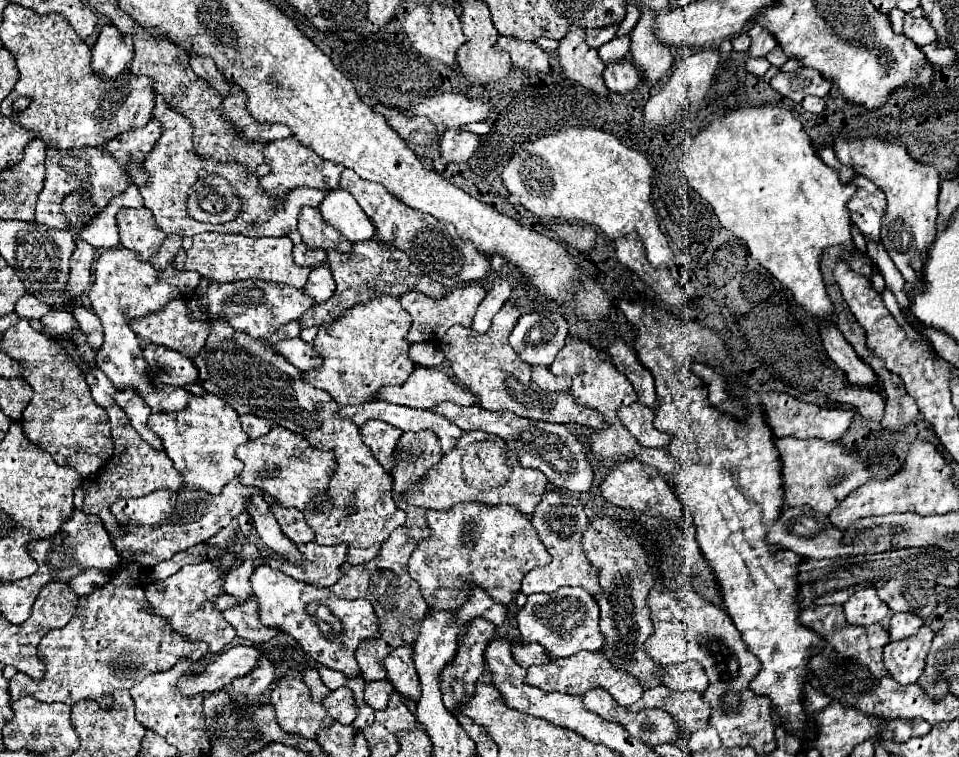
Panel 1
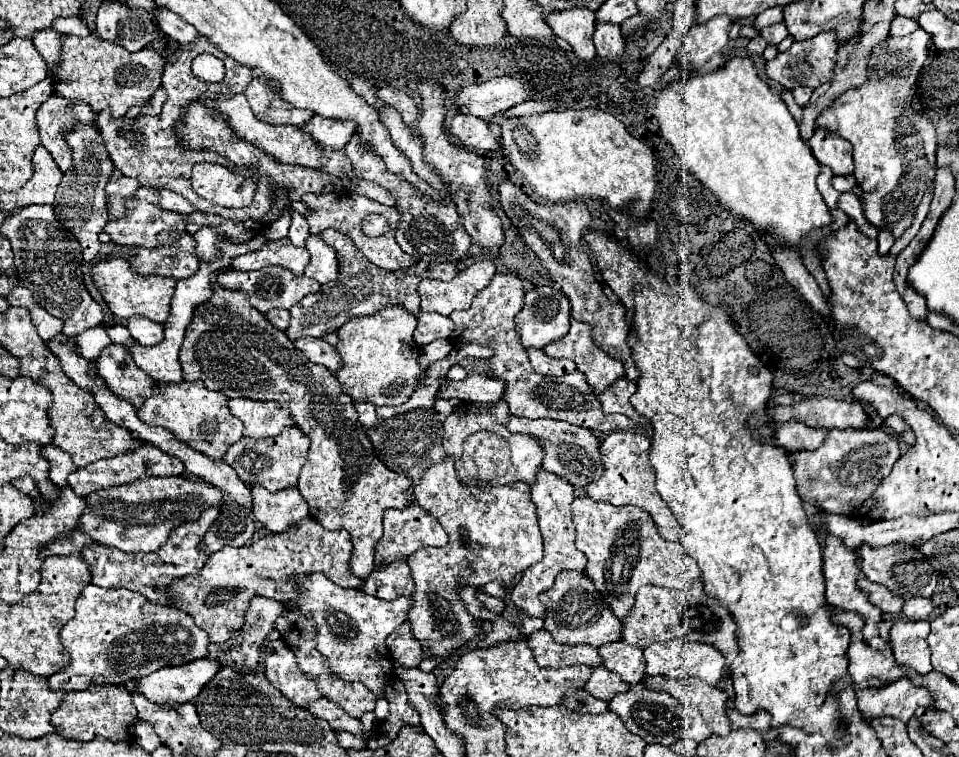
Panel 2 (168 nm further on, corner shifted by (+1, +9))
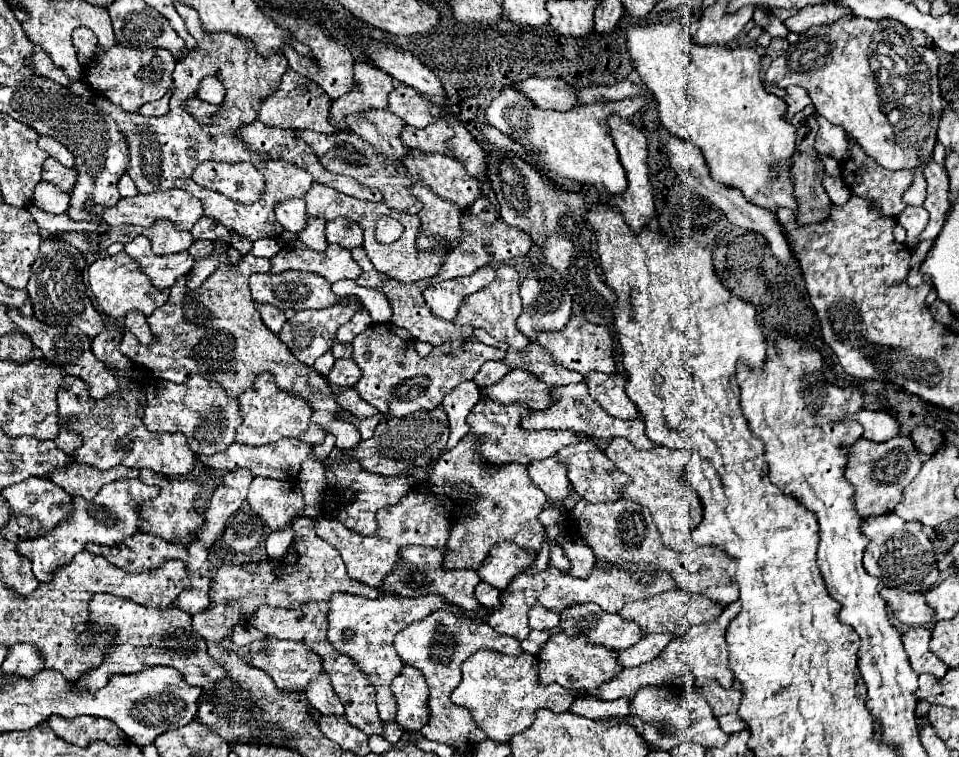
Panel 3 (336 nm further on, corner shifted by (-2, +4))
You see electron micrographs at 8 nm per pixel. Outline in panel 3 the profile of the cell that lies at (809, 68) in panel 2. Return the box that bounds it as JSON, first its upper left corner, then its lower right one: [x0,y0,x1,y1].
[765,15,943,207]

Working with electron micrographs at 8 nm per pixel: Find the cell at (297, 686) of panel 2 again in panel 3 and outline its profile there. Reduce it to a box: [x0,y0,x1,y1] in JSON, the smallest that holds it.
[249,637,323,691]

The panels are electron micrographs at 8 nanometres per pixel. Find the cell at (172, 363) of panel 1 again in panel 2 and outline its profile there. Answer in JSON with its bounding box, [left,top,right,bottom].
[128,316,164,346]

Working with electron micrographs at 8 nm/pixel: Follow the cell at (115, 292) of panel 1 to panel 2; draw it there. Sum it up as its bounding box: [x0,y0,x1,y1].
[106,238,198,280]

